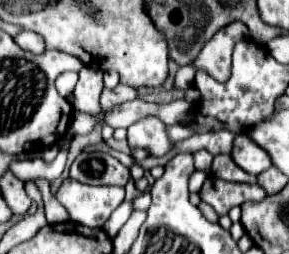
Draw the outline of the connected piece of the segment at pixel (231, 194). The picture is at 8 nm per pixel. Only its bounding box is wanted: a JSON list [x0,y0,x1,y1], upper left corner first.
[199,175,267,215]

